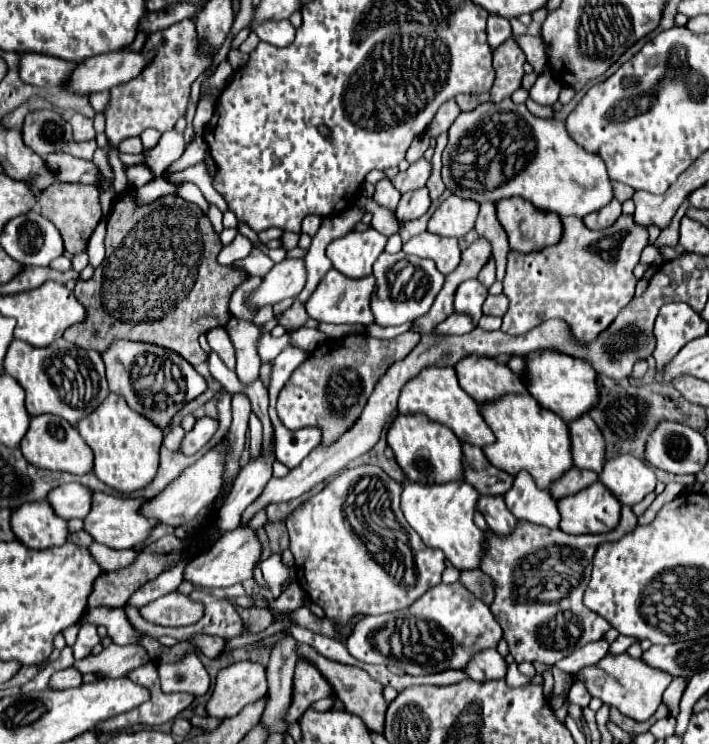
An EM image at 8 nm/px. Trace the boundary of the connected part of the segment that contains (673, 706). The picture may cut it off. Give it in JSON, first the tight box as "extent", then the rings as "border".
{"extent":[663,677,689,717],"border":[[[675,677],[675,679],[669,683],[669,687],[665,689],[665,693],[663,693],[663,701],[669,705],[673,717],[679,715],[679,699],[681,699],[685,687],[687,687],[687,681],[689,681],[687,677]]]}

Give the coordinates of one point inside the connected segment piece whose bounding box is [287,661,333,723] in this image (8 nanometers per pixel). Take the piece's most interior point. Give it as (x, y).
(310, 686)

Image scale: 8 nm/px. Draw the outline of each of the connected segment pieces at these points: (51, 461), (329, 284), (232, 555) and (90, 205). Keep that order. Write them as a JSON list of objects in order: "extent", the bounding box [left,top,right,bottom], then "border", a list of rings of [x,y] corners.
[{"extent":[21,413,93,475],"border":[[[45,413],[39,417],[31,417],[29,429],[21,439],[21,451],[29,463],[35,463],[35,467],[43,467],[51,471],[67,471],[73,475],[83,475],[93,471],[93,451],[81,439],[79,431],[57,415]]]},{"extent":[305,269,375,325],"border":[[[329,269],[329,273],[321,279],[321,283],[317,285],[317,289],[313,291],[313,295],[307,299],[305,307],[311,319],[319,321],[319,323],[349,323],[349,325],[371,325],[373,323],[373,315],[369,309],[369,299],[371,299],[371,291],[375,289],[375,277],[361,277],[361,279],[351,279],[341,275],[337,269]]]},{"extent":[183,523,261,589],"border":[[[243,523],[241,527],[229,531],[223,535],[213,549],[207,553],[195,557],[189,565],[183,577],[191,581],[195,587],[205,587],[205,589],[215,589],[215,587],[231,587],[235,583],[243,583],[247,579],[253,579],[253,569],[261,561],[261,541],[257,537],[257,531],[249,527],[249,523]]]},{"extent":[39,183,101,255],"border":[[[53,183],[47,189],[43,189],[39,199],[39,211],[45,219],[49,219],[59,229],[65,243],[65,251],[75,255],[87,249],[87,241],[93,235],[97,223],[101,221],[99,191],[83,183]]]}]

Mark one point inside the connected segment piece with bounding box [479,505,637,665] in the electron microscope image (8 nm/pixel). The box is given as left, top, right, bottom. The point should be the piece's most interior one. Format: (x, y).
(540, 573)

